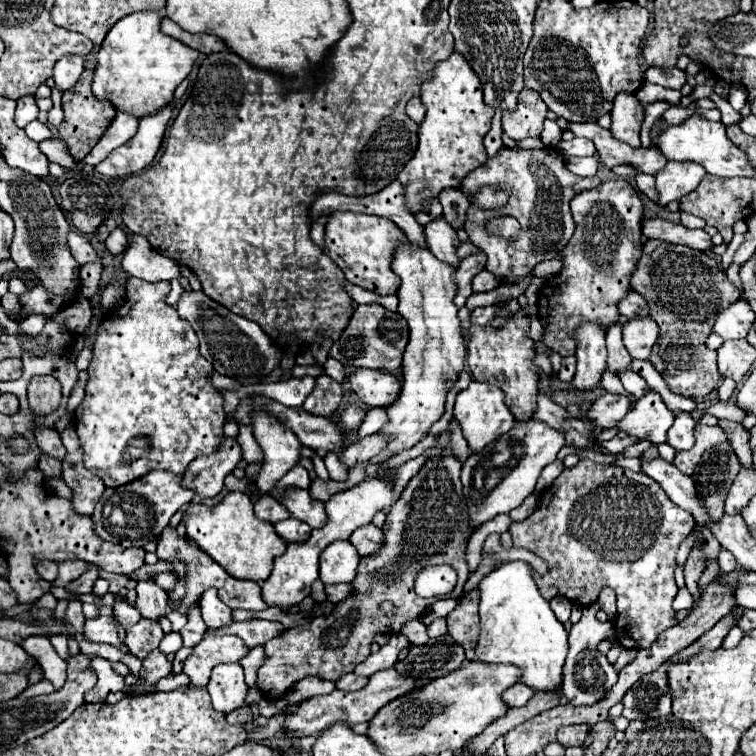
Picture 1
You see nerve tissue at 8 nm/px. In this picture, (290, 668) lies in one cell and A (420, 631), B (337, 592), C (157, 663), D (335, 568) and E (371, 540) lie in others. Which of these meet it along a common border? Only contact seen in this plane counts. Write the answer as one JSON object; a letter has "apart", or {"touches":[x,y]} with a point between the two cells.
{"A":{"touches":[406,622]},"B":{"touches":[347,596]},"C":"apart","D":{"touches":[357,570]},"E":{"touches":[381,546]}}

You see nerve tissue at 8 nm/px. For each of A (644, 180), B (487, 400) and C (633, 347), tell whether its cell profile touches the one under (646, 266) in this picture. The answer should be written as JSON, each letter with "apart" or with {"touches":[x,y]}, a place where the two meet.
{"A":"apart","B":"apart","C":{"touches":[658,335]}}

